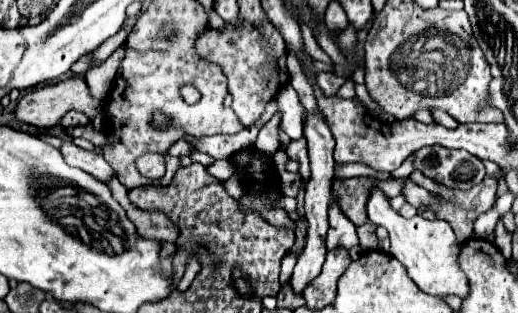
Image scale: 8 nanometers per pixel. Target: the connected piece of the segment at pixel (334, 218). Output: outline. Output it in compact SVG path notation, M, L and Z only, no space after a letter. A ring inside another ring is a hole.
M335 199L331 201L328 220L331 223L331 227L329 227L326 237L327 250L331 250L333 247L345 247L349 250L351 247L359 245L355 225L341 213L341 209L339 209Z

